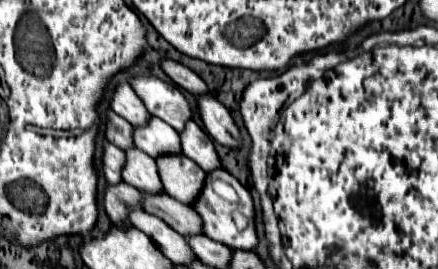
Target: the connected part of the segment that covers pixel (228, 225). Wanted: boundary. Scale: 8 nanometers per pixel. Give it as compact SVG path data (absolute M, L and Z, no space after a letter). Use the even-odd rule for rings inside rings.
M218 168L218 170L214 170L214 172L210 172L210 174L206 176L204 188L202 188L202 192L198 194L196 202L192 204L192 208L194 208L194 210L198 212L198 216L202 218L202 232L204 232L208 238L222 242L222 244L226 244L228 248L240 248L240 250L252 250L252 248L258 244L256 230L254 230L254 202L252 202L252 196L250 196L250 192L248 192L232 174L228 174L224 168ZM214 178L220 178L220 180L224 180L224 182L228 182L228 184L234 186L234 190L238 192L238 202L236 202L236 204L230 204L230 202L222 200L222 198L212 190L210 182L212 182ZM234 212L240 212L240 214L248 220L248 226L246 226L246 228L240 230L240 228L236 226L236 220L234 220L234 216L232 216Z

